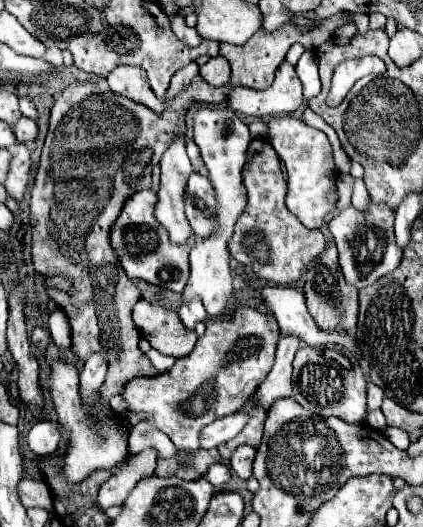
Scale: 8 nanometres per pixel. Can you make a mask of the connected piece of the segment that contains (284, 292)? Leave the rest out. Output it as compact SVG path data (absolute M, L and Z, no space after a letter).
M259 284L257 288L269 312L277 318L283 336L295 334L309 346L323 346L329 342L337 346L347 346L357 356L361 356L355 338L351 338L347 332L331 332L331 330L325 332L315 324L313 316L305 306L303 292L283 286L265 286L265 284Z

